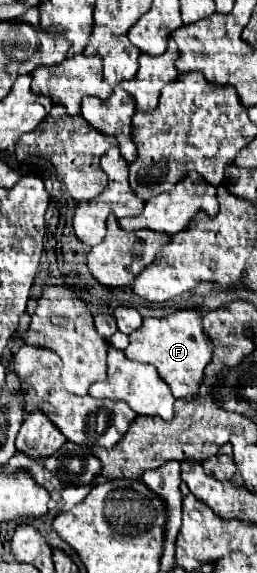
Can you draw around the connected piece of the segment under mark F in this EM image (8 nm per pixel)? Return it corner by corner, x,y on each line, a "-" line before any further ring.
178,309
166,317
146,317
142,327
130,333
130,345
124,353
132,361
154,365
176,397
194,397
214,351
202,327
202,317
200,309

